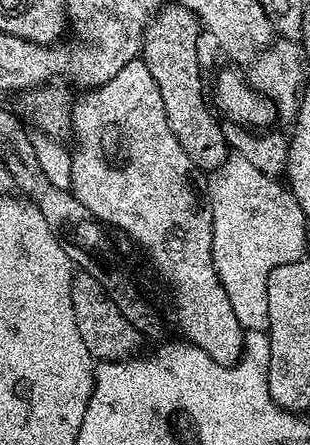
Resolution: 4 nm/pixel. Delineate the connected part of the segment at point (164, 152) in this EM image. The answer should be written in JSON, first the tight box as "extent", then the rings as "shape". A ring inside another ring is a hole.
{"extent":[69,73,243,366],"shape":[[[126,73],[113,76],[113,80],[109,80],[103,86],[96,86],[83,92],[80,98],[74,99],[71,108],[71,121],[69,123],[70,133],[75,133],[75,142],[79,145],[79,150],[72,149],[71,156],[71,184],[70,191],[77,200],[81,200],[81,204],[85,204],[85,208],[89,208],[92,216],[102,222],[108,228],[120,230],[123,234],[128,234],[145,253],[151,257],[151,262],[155,265],[155,270],[171,285],[171,298],[175,301],[175,322],[179,325],[179,330],[192,343],[194,349],[200,350],[208,354],[213,360],[217,360],[217,364],[222,366],[231,366],[235,361],[243,355],[243,325],[237,320],[237,316],[233,316],[233,304],[229,304],[229,296],[225,292],[225,288],[221,284],[221,280],[215,274],[215,265],[213,264],[213,256],[211,249],[213,248],[213,216],[211,215],[211,207],[199,195],[199,190],[195,187],[195,182],[191,179],[193,175],[193,167],[189,156],[185,156],[185,148],[181,148],[181,144],[177,140],[177,136],[173,136],[173,132],[165,124],[155,126],[155,122],[149,115],[143,114],[143,110],[139,107],[137,99],[131,95],[131,82],[127,79]]]}

